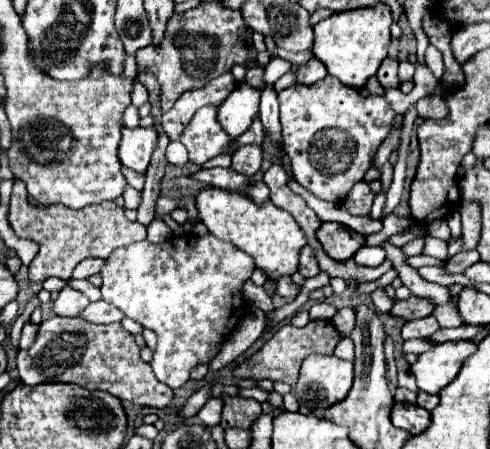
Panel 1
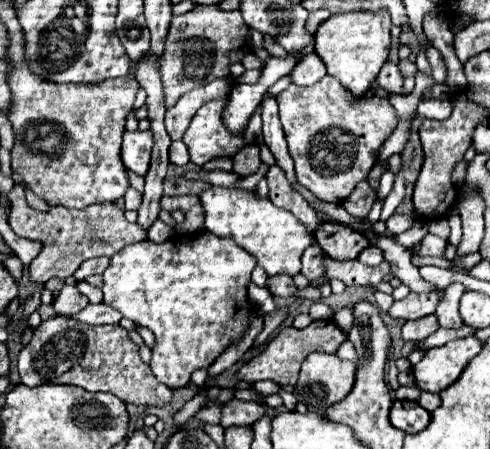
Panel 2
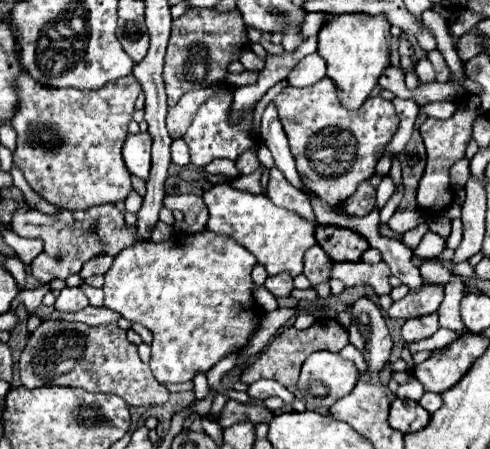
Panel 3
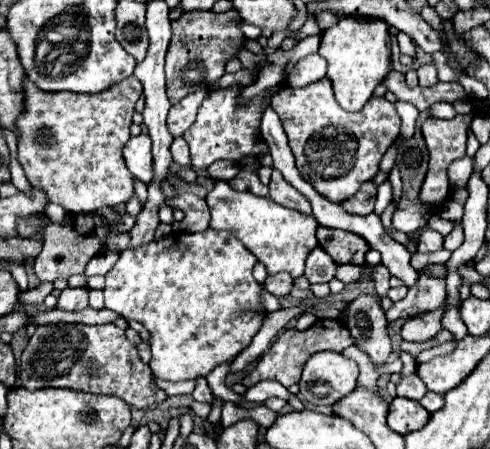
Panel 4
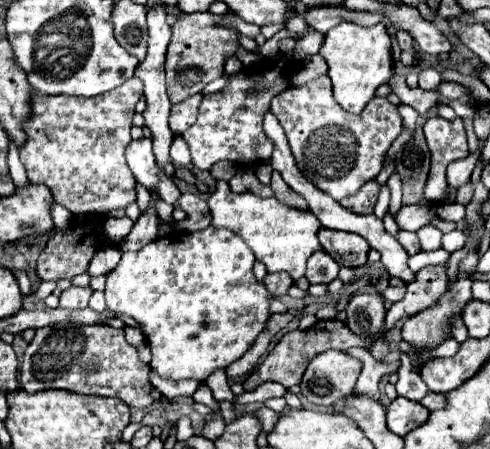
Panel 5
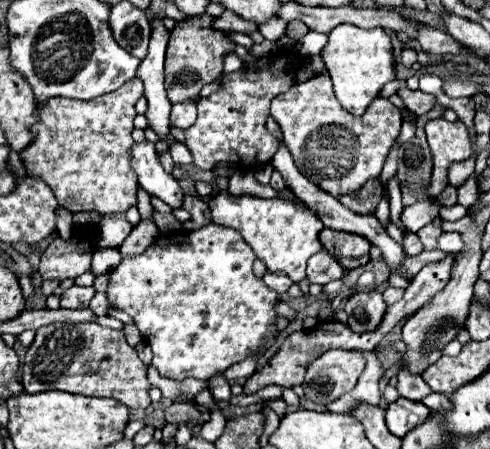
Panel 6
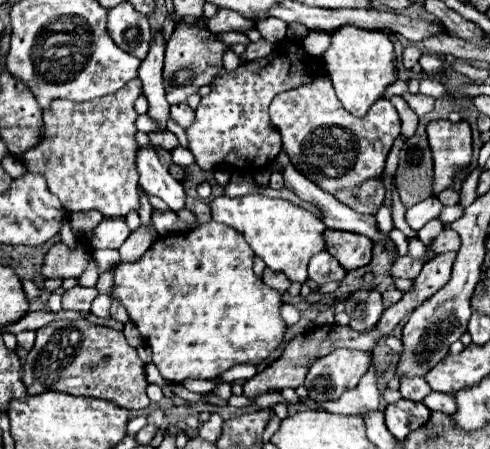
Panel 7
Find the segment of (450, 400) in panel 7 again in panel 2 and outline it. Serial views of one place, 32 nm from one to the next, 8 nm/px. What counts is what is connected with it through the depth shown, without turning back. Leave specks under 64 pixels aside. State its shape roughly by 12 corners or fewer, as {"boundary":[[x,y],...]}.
{"boundary":[[422,392],[418,404],[428,412],[440,406],[440,396]]}

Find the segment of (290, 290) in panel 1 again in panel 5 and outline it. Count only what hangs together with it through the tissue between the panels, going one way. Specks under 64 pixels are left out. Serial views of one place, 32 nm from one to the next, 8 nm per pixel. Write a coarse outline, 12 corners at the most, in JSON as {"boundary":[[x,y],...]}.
{"boundary":[[288,272],[266,274],[270,294],[284,296],[294,280]]}

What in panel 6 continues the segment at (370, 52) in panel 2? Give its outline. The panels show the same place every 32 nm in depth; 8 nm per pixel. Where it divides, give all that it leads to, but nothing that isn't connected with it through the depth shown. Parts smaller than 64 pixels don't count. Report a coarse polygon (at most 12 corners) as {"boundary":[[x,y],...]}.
{"boundary":[[340,24],[320,56],[338,102],[364,114],[396,78],[384,28]]}

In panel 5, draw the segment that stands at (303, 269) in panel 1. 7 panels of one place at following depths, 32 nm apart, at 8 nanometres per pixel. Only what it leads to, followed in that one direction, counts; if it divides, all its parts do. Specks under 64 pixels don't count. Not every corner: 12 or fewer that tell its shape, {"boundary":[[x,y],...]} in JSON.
{"boundary":[[324,250],[308,258],[310,284],[328,284],[338,276],[336,260]]}

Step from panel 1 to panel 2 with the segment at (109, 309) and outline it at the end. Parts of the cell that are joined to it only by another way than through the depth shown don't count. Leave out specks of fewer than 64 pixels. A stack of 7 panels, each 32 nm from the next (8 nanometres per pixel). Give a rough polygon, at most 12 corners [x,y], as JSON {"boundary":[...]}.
{"boundary":[[88,304],[74,318],[86,324],[118,324],[108,304]]}

